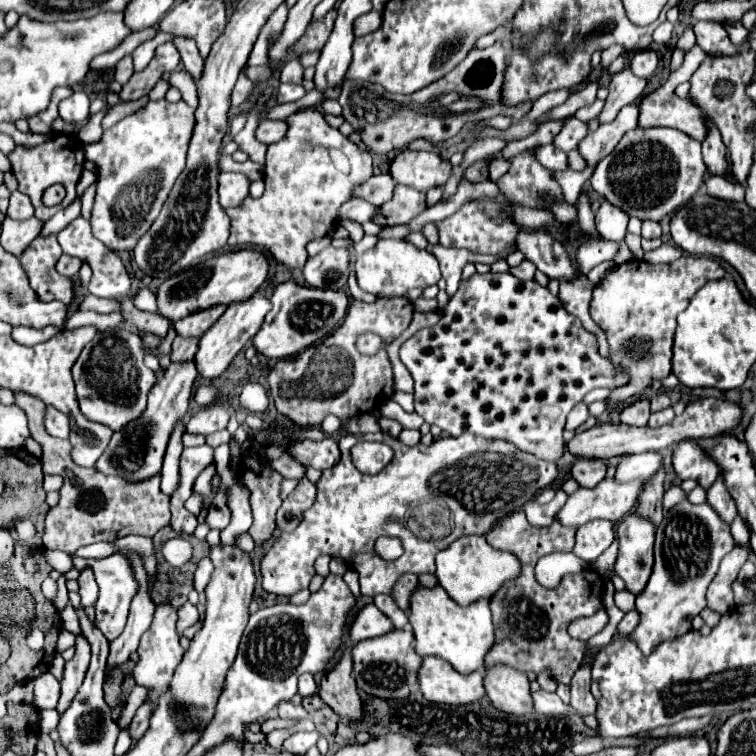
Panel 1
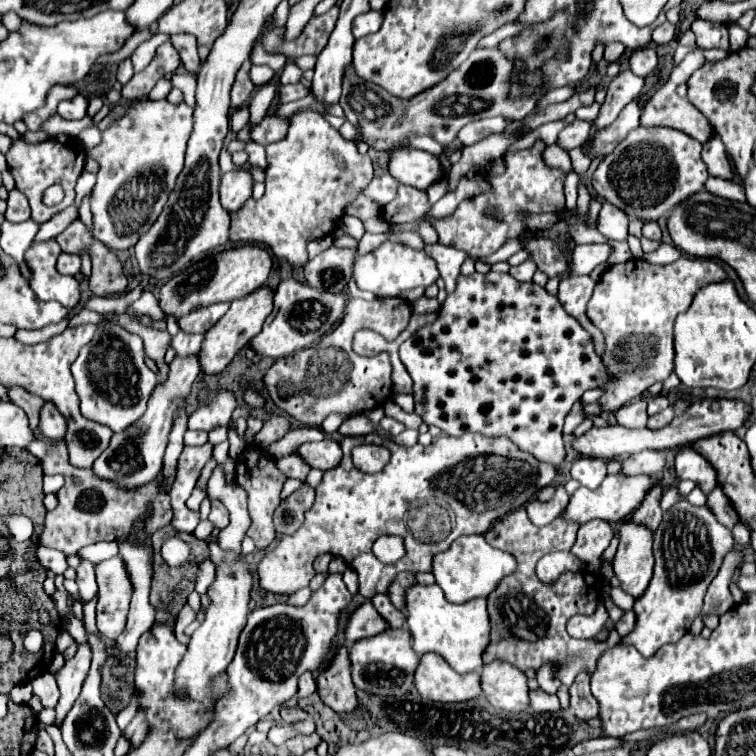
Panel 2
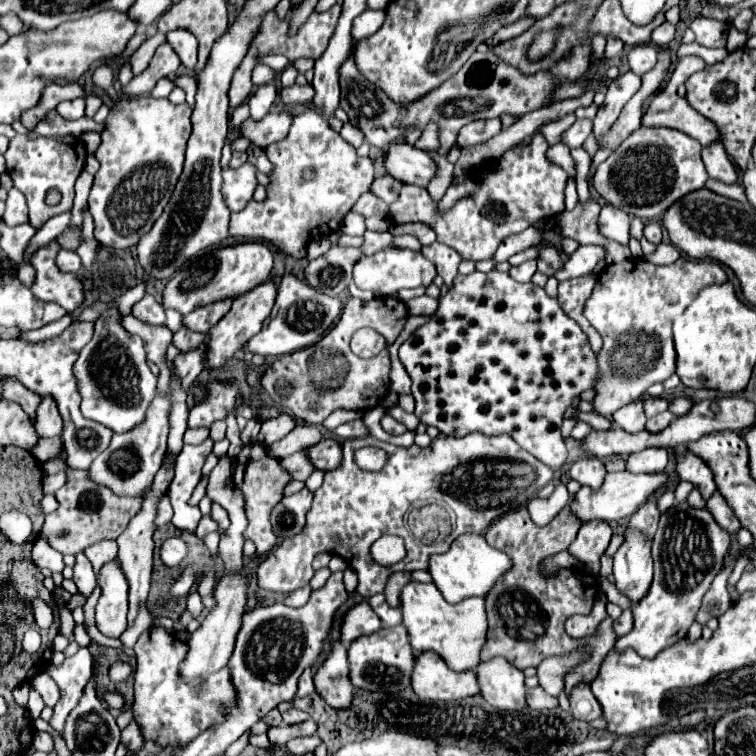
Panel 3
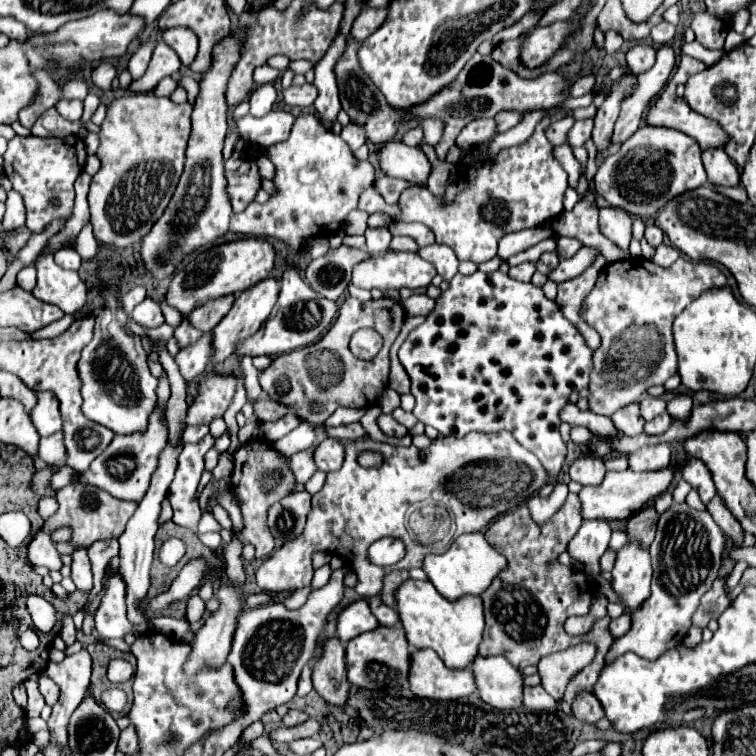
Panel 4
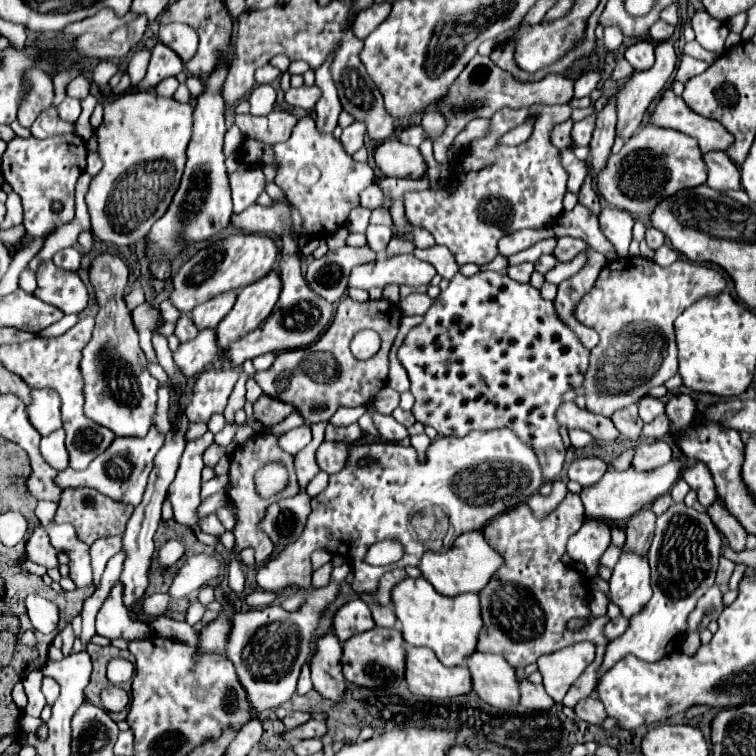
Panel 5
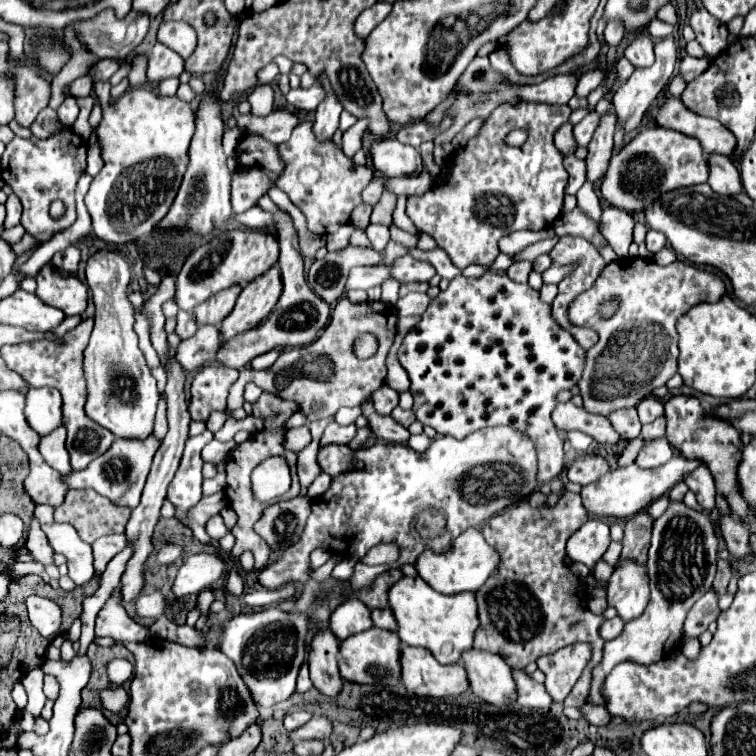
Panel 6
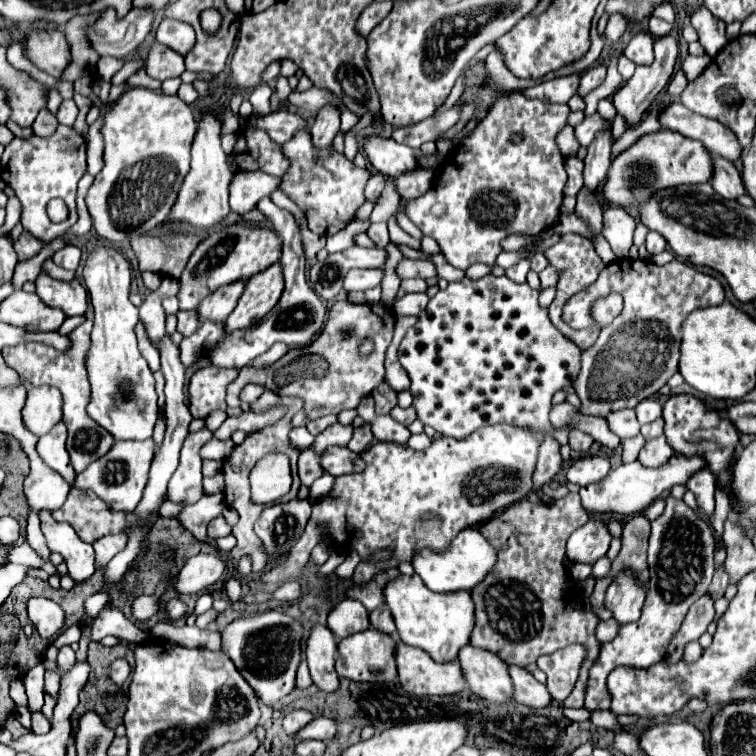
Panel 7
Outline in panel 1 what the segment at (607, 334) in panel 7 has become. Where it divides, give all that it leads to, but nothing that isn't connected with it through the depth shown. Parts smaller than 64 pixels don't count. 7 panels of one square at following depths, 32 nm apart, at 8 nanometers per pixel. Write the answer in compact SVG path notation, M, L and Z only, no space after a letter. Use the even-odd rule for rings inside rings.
M686 254L672 264L650 264L646 260L624 262L594 286L590 314L608 336L612 362L628 368L632 374L628 386L612 392L612 404L632 398L652 382L670 374L676 316L686 310L690 298L700 290L700 286L708 280L720 280L724 274L724 268L714 258Z

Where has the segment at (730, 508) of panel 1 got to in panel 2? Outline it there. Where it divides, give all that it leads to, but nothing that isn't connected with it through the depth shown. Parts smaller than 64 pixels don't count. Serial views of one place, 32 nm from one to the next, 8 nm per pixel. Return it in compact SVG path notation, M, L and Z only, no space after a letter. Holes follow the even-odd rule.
M716 484L716 488L708 494L708 506L710 506L710 510L716 514L716 518L718 518L724 526L732 528L732 526L738 522L736 510L732 508L732 502L728 500L728 496L724 494L724 490L722 490L720 484Z

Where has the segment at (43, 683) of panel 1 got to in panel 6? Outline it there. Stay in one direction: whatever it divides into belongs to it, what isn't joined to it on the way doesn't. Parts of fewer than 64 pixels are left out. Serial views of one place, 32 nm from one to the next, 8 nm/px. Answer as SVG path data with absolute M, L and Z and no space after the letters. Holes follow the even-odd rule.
M44 676L44 694L52 702L58 698L58 682L54 676Z

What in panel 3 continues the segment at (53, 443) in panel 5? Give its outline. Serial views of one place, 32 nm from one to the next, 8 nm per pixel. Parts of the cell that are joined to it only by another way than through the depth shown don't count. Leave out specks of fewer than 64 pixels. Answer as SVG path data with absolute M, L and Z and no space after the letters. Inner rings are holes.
M40 438L34 446L32 446L32 454L38 460L48 460L58 456L62 450L62 438Z

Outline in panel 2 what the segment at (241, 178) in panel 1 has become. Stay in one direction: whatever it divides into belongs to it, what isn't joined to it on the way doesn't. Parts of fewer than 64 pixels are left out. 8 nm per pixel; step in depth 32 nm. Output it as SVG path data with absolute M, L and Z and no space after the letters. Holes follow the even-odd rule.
M246 170L226 172L220 176L220 202L228 210L238 210L252 196L252 176Z

